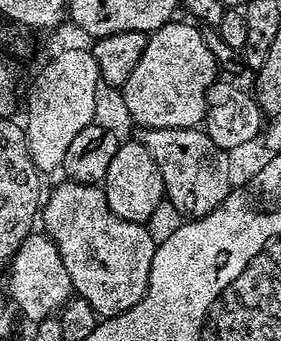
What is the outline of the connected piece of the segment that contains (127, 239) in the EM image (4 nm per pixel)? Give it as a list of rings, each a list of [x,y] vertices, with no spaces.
[[[63,182],[51,189],[49,200],[42,205],[43,231],[58,246],[62,262],[66,262],[66,274],[72,279],[72,290],[93,307],[97,317],[117,316],[130,310],[146,294],[150,282],[150,266],[154,262],[156,243],[150,238],[145,225],[126,222],[110,210],[103,187],[95,184]]]

